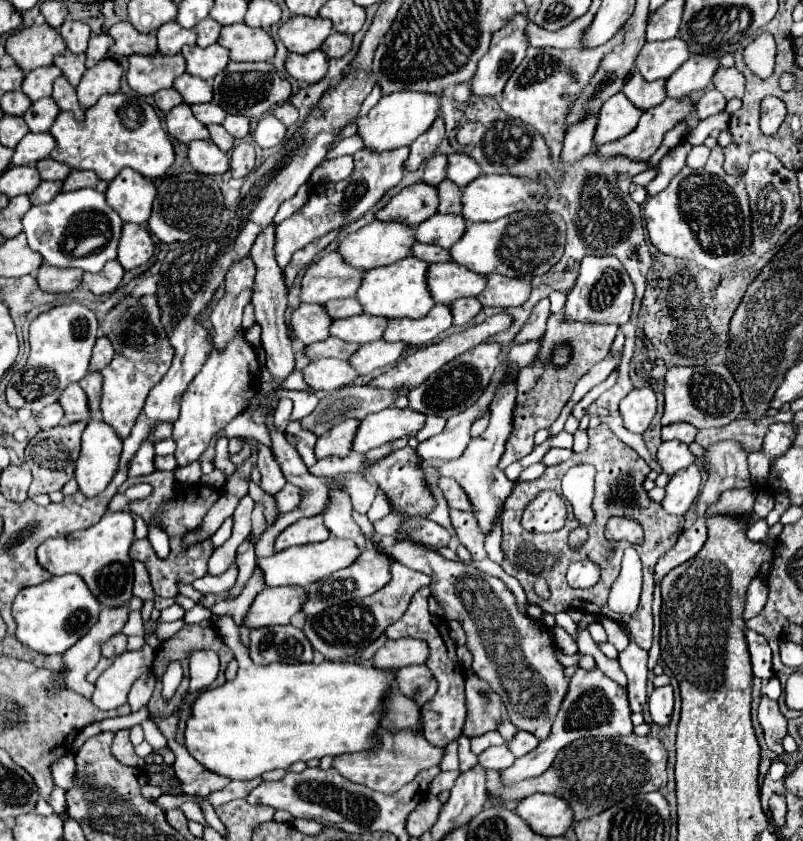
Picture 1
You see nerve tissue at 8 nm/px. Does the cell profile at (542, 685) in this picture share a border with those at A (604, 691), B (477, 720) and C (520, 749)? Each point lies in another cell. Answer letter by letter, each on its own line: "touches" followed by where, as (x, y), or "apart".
A: touches (557, 712)
B: touches (494, 691)
C: touches (529, 733)

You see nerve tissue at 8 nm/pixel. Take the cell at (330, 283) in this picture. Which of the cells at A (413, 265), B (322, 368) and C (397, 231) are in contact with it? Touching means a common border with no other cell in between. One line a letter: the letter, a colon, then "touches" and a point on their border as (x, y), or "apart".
A: touches (359, 284)
B: apart
C: touches (347, 262)

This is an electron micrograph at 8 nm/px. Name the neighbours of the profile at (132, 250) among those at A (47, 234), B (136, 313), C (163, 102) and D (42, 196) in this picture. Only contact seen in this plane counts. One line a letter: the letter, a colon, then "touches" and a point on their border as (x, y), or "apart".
A: touches (118, 241)
B: apart
C: apart
D: apart

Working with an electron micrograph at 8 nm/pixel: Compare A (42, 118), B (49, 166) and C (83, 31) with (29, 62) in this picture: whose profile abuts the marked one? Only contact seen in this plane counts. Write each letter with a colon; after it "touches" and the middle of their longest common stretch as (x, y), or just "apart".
A: apart
B: apart
C: touches (63, 39)

